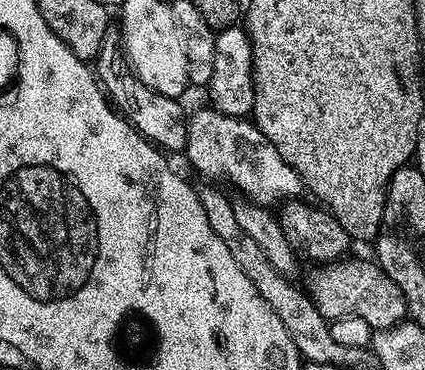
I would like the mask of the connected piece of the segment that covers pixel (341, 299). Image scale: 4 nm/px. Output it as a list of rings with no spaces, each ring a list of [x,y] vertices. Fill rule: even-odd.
[[[350,255],[341,261],[323,264],[319,269],[322,270],[312,274],[306,285],[310,288],[309,299],[327,321],[355,317],[364,319],[368,327],[377,331],[390,329],[407,320],[406,300],[400,287],[396,287],[396,283],[392,283],[392,279],[388,279],[388,275],[373,260],[357,261],[354,255]]]

